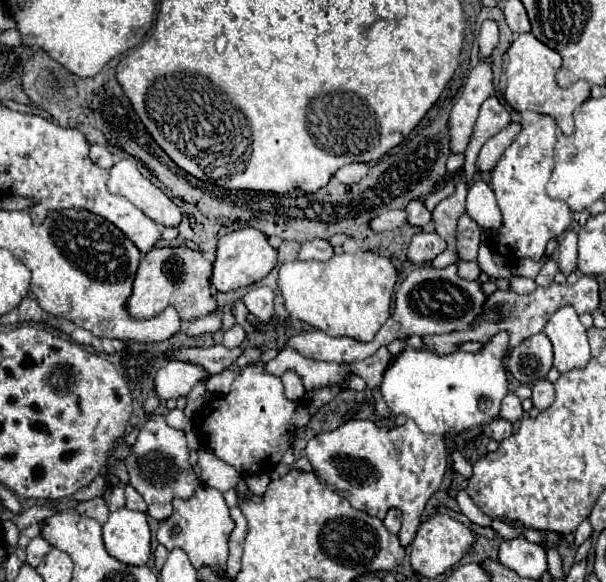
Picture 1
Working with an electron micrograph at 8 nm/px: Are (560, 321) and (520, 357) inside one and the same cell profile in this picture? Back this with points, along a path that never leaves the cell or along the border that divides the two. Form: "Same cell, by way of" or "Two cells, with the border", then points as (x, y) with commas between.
Two cells, with the border (543, 332), (547, 335), (547, 338), (549, 338), (551, 344), (553, 345), (553, 367)

